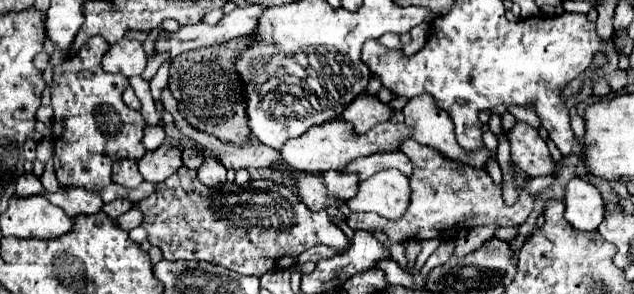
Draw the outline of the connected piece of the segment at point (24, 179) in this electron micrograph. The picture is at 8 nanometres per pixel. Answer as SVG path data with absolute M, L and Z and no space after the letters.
M23 173L19 177L19 181L17 181L17 195L19 197L29 197L29 195L35 195L41 191L43 191L43 185L33 173Z

